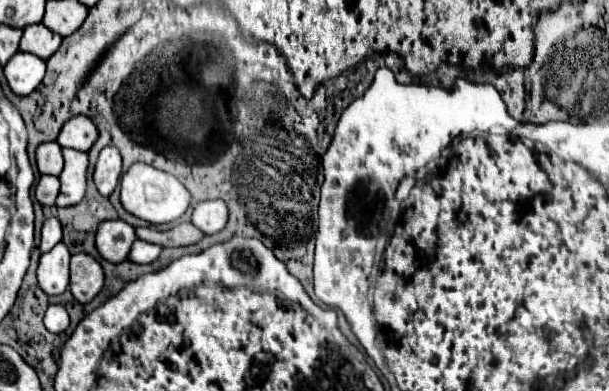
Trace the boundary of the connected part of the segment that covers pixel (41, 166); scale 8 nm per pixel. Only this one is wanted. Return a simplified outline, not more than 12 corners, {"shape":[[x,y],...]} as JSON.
{"shape":[[46,142],[36,150],[40,174],[60,176],[64,168],[62,146]]}

